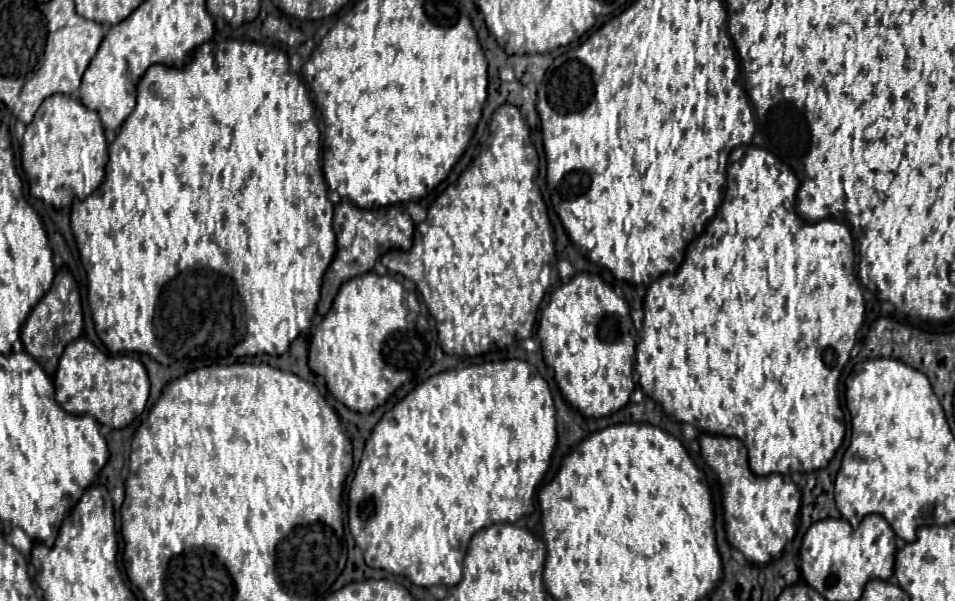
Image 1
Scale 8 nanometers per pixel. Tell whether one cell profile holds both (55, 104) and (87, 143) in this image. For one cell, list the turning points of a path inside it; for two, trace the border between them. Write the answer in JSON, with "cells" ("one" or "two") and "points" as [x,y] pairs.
{"cells":"one","points":[[73,125]]}

